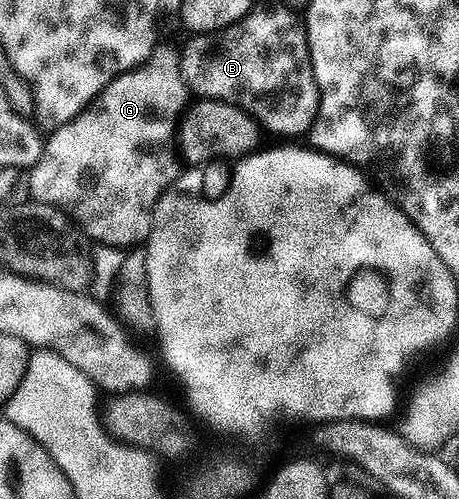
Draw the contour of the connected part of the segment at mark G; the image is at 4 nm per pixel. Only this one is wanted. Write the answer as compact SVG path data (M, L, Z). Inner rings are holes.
M159 44L141 66L116 76L68 124L49 131L42 155L28 170L30 198L58 207L87 239L91 238L91 243L119 248L145 243L154 226L154 206L176 177L173 164L158 155L158 146L169 138L171 141L172 127L187 105L188 91L182 78L179 51Z

